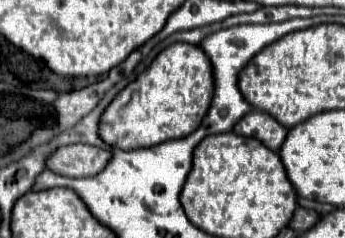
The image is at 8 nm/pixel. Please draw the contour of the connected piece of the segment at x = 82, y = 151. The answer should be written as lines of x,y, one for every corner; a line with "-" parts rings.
75,143
53,151
47,157
45,165
53,173
59,173
65,177
89,177
105,169
109,159
111,159
111,151
107,149

